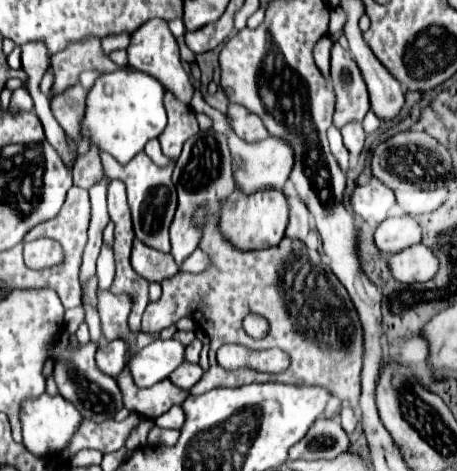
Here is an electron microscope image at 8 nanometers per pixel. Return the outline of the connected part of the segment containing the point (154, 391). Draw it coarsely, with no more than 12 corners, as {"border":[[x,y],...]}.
{"border":[[129,369],[117,377],[125,407],[157,419],[187,391],[169,379],[141,389]]}

